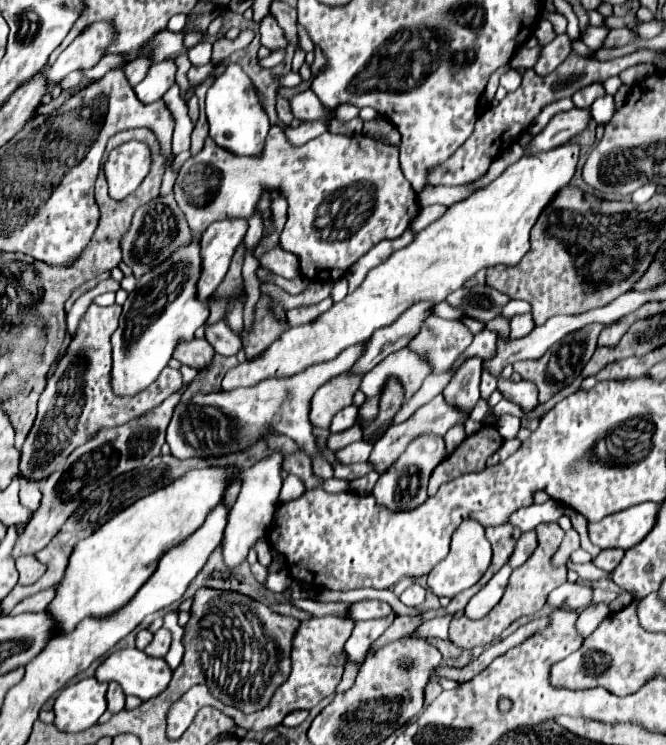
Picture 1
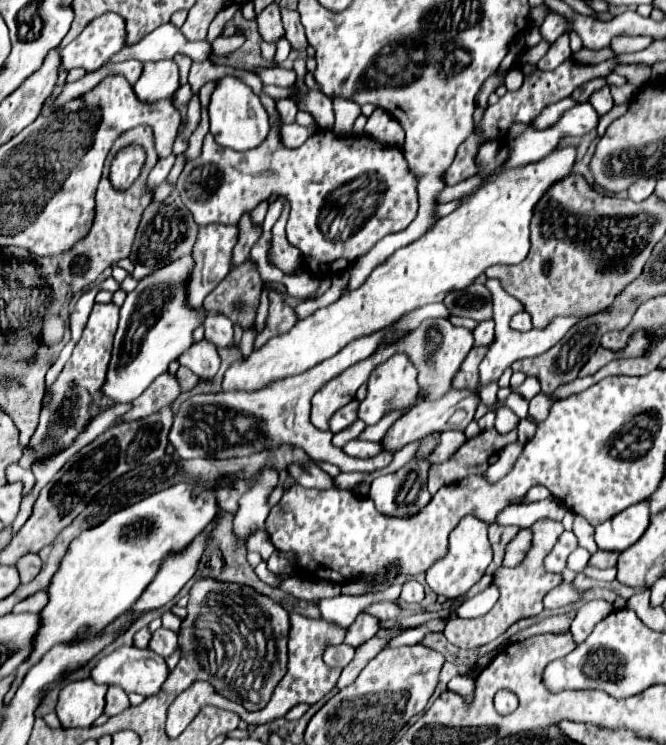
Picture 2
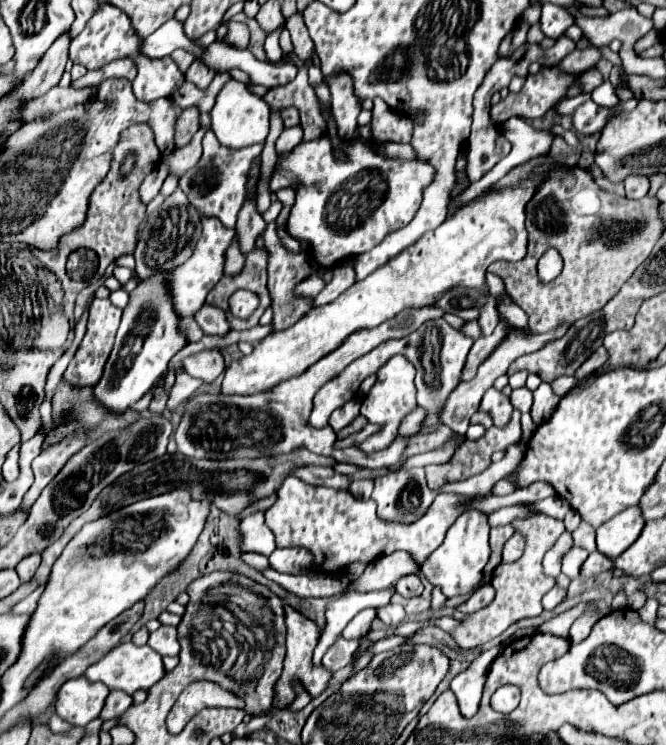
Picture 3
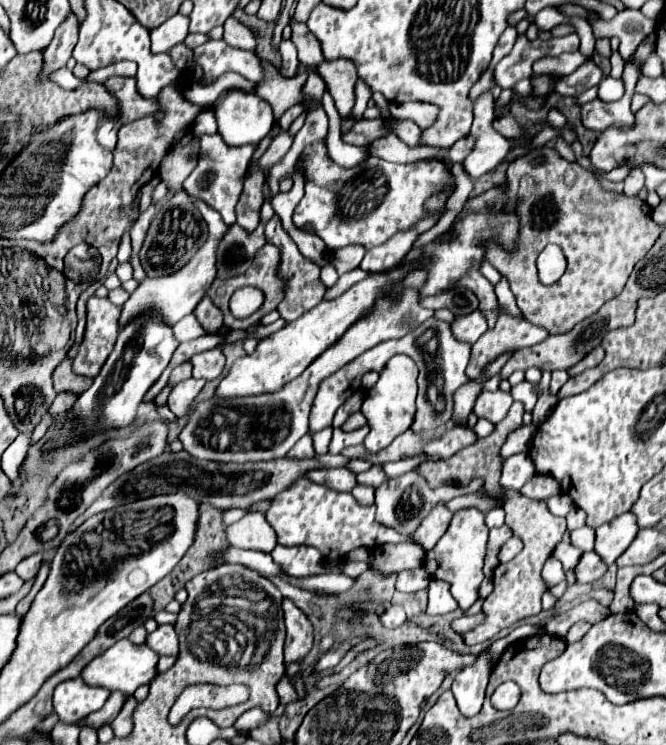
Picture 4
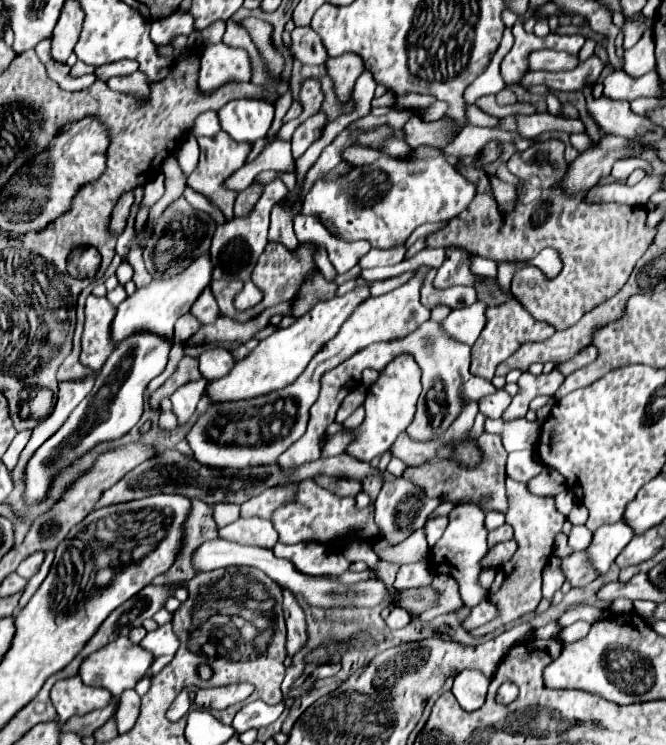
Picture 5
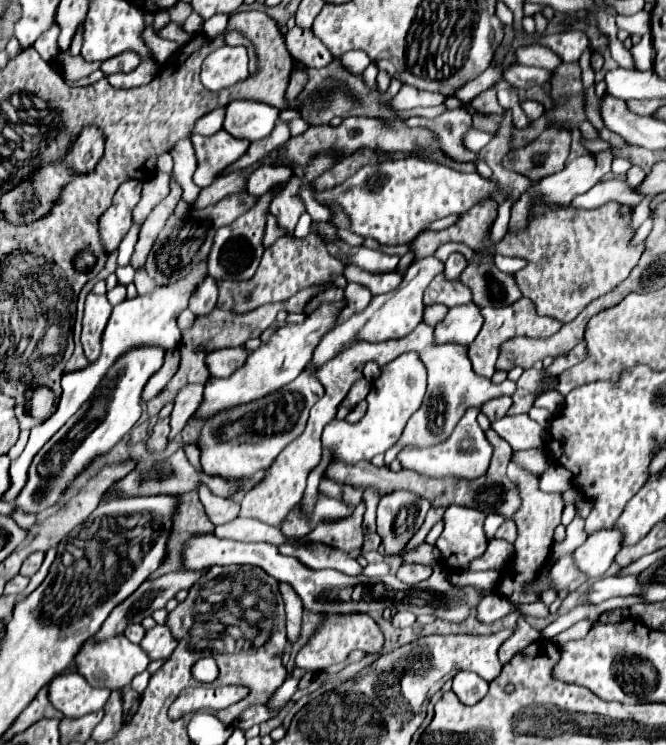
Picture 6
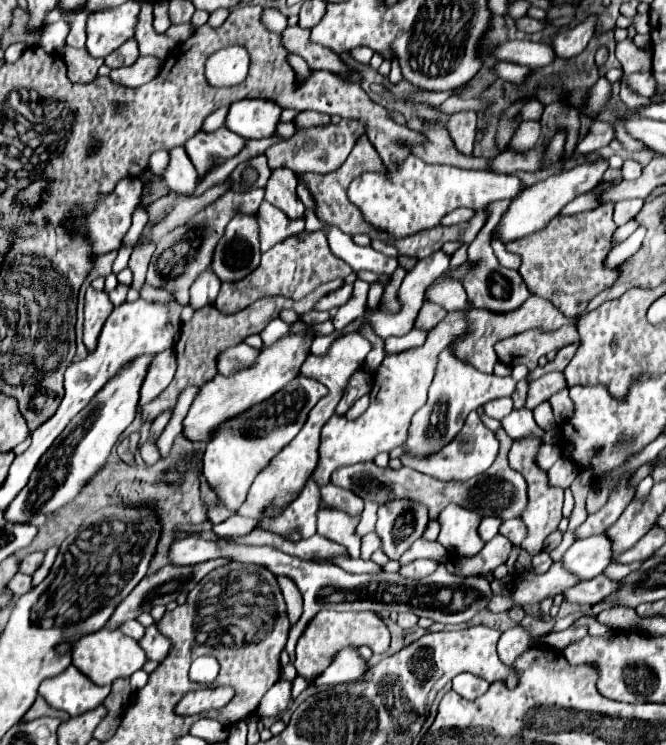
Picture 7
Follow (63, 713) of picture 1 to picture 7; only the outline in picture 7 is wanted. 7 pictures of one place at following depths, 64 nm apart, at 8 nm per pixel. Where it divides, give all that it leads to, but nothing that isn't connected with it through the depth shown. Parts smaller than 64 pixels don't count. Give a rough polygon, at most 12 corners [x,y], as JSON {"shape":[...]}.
{"shape":[[76,666],[44,680],[52,708],[78,716],[102,704],[98,686]]}

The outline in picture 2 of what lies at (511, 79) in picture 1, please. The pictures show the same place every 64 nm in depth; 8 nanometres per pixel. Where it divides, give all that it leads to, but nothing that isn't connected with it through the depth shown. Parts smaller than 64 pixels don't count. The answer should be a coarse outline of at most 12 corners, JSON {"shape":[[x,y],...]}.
{"shape":[[519,68],[510,69],[504,79],[508,91],[516,91],[525,75]]}

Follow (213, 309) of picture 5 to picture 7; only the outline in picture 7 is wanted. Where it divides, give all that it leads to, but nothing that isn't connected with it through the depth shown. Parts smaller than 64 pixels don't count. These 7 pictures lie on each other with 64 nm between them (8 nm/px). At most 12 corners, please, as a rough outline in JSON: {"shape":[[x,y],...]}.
{"shape":[[206,268],[190,286],[190,306],[212,304],[220,278]]}

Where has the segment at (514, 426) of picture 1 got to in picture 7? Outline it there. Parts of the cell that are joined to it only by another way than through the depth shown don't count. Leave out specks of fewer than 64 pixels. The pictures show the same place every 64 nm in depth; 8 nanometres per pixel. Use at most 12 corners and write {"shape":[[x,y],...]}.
{"shape":[[498,398],[484,406],[486,416],[502,420],[512,412],[512,398]]}

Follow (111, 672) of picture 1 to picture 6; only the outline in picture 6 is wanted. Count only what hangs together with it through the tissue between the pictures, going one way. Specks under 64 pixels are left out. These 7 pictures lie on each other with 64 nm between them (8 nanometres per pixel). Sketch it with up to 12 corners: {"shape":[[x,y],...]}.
{"shape":[[124,634],[82,644],[78,672],[98,688],[124,688],[150,658]]}

